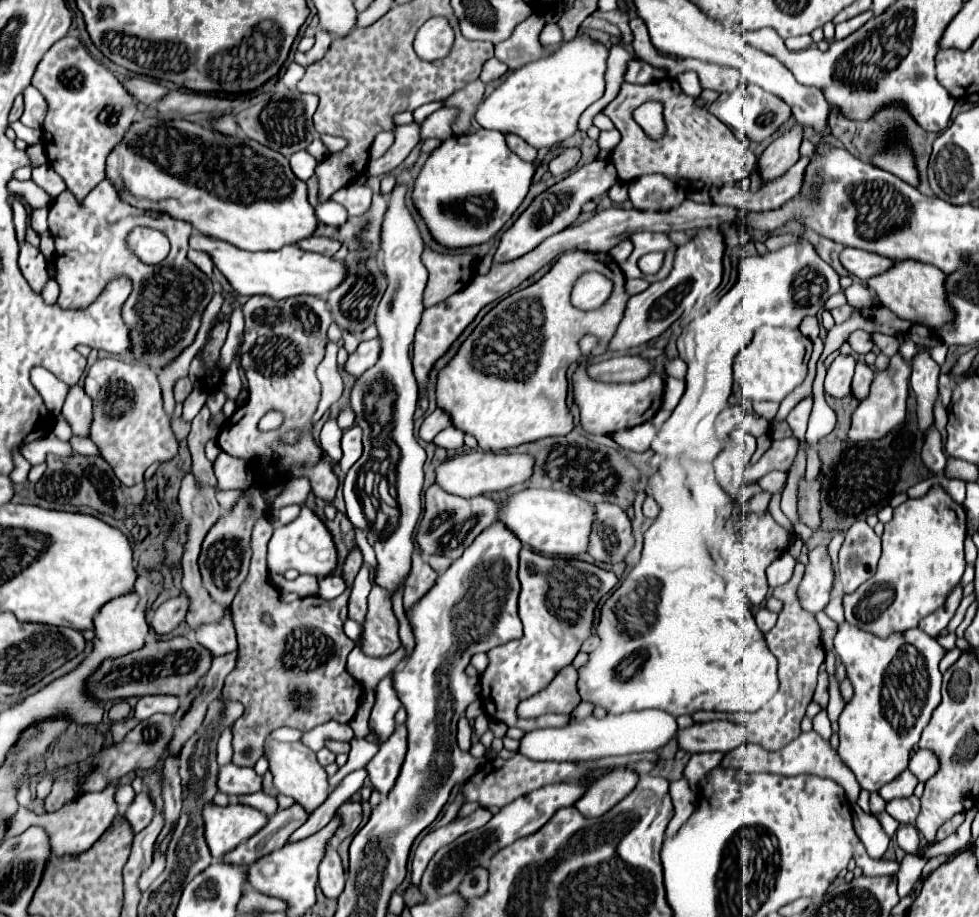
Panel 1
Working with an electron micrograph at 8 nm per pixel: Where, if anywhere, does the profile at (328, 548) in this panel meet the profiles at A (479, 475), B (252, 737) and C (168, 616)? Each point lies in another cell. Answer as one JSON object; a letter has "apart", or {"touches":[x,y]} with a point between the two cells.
{"A":"apart","B":{"touches":[267,551]},"C":"apart"}

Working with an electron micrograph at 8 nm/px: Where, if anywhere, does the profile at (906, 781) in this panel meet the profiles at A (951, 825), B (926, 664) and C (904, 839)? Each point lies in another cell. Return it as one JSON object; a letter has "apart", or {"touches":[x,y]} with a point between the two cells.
{"A":"apart","B":{"touches":[892,780]},"C":"apart"}

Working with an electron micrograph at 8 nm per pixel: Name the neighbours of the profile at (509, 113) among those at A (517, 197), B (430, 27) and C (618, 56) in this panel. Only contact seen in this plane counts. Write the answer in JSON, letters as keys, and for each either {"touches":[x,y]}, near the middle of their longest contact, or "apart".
{"A":{"touches":[493,129]},"B":"apart","C":{"touches":[603,91]}}

